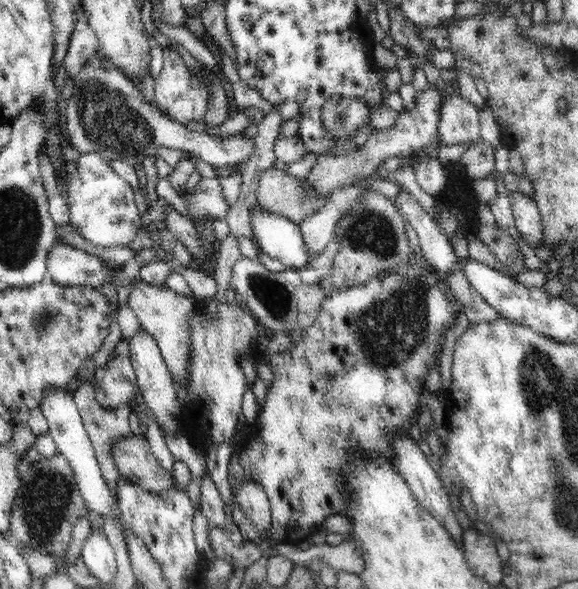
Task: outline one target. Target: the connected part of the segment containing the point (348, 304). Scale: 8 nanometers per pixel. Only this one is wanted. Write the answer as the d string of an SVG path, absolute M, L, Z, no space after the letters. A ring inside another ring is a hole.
M411 251L411 254L409 256L409 259L407 260L407 263L404 263L401 266L401 270L397 270L392 275L384 275L379 276L379 279L371 280L370 282L366 282L362 285L356 285L352 287L341 287L337 290L334 290L332 294L330 294L328 297L324 298L324 302L321 304L320 312L318 312L318 316L316 316L315 320L309 327L306 329L303 338L303 341L298 341L295 345L289 344L288 350L283 350L281 352L278 352L277 354L274 353L270 358L268 358L267 362L269 362L270 367L272 367L273 372L273 379L272 382L267 386L267 393L264 400L264 404L261 404L258 417L256 421L250 425L250 430L248 434L245 436L245 440L243 444L240 446L239 450L236 450L236 452L233 453L230 459L230 464L228 467L228 474L229 474L229 480L232 490L232 502L234 503L234 512L232 512L232 519L234 519L234 525L236 525L240 532L242 533L242 537L246 540L250 540L251 542L264 542L263 534L258 534L257 529L255 528L255 525L249 520L249 517L243 513L241 508L239 508L239 505L236 504L234 494L237 492L237 489L243 484L243 482L257 482L257 484L260 484L263 487L263 490L266 492L266 495L268 496L270 507L271 507L271 514L272 514L272 526L270 526L270 537L272 539L288 544L290 546L298 547L300 543L303 543L304 540L310 539L310 535L314 533L320 532L320 526L322 526L323 522L334 516L338 515L342 509L346 508L346 499L345 499L345 492L342 492L342 482L340 480L340 466L344 464L344 460L349 460L350 457L352 457L352 452L366 452L371 453L371 456L383 456L384 460L387 460L388 462L391 462L394 464L394 453L392 453L392 447L390 447L390 434L396 434L398 430L404 430L404 428L407 428L410 426L410 422L412 422L412 418L414 418L414 414L416 414L416 410L418 410L418 406L420 406L420 396L422 396L423 392L425 391L424 382L426 378L426 374L430 372L430 368L436 364L436 360L438 360L438 356L440 357L442 352L442 345L446 342L446 337L444 337L444 332L446 332L446 328L450 326L450 324L453 324L454 320L456 320L458 310L461 310L460 303L456 301L456 297L454 297L453 293L451 292L451 287L449 286L449 283L444 281L444 277L442 276L442 273L438 272L438 269L434 268L434 271L422 266L420 264L420 261L418 261L418 258L416 258L416 254Z

